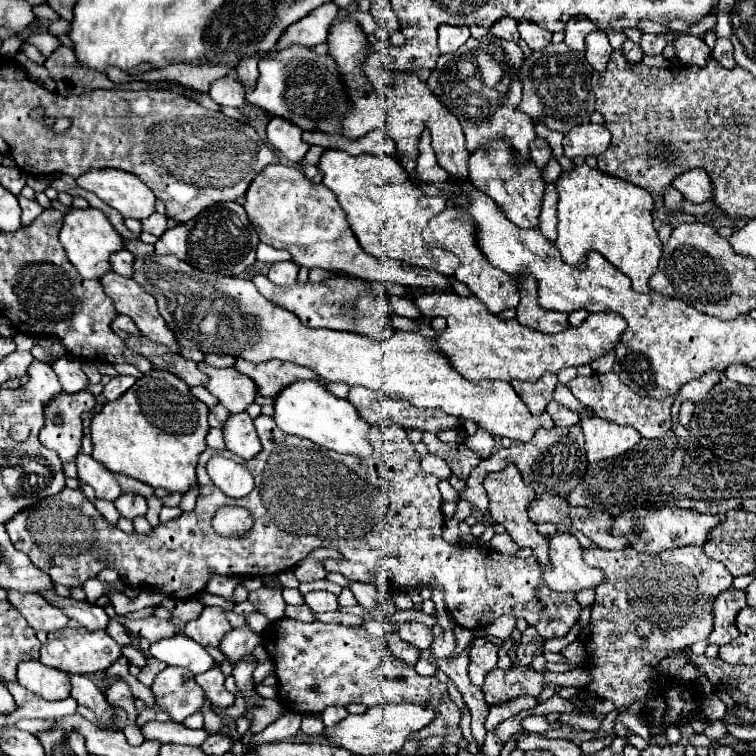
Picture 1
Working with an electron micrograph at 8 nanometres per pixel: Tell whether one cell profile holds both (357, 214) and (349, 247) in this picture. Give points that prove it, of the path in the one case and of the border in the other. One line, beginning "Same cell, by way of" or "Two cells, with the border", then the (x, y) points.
Two cells, with the border (328, 188), (334, 193), (338, 198), (338, 203), (344, 208), (350, 229), (354, 232), (362, 249), (368, 255), (373, 255), (378, 259), (387, 259)

